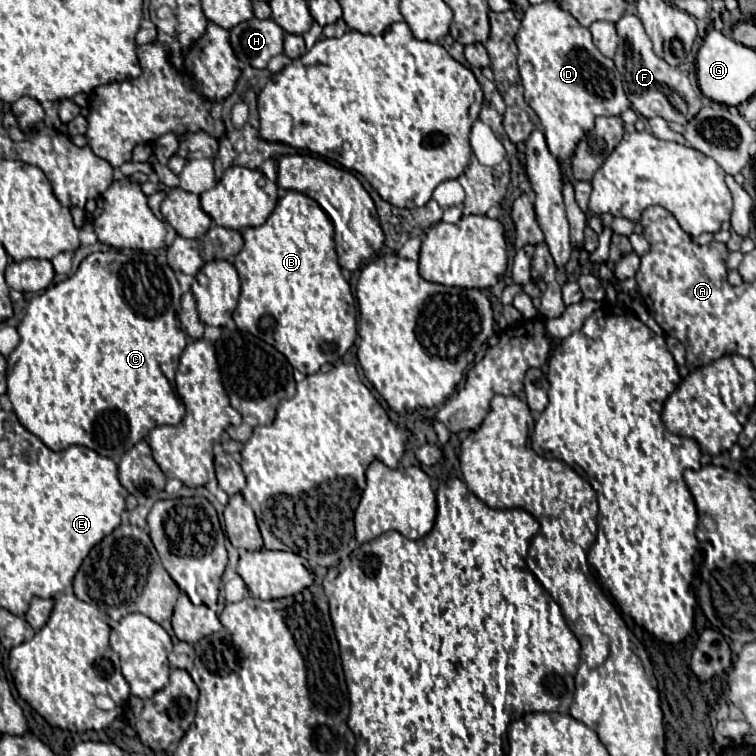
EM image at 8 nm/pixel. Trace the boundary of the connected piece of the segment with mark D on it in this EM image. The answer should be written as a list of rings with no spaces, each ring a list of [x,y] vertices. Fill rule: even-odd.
[[[555,1],[529,5],[521,29],[515,35],[515,43],[519,47],[517,63],[525,101],[539,115],[545,127],[547,147],[559,161],[573,155],[579,139],[593,129],[595,117],[621,115],[631,107],[613,59],[601,55],[593,45],[589,29],[581,27],[577,19]]]

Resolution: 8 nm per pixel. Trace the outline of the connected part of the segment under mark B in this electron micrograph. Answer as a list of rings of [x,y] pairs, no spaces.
[[[285,191],[269,219],[259,227],[245,229],[243,239],[245,247],[233,261],[241,279],[241,297],[233,311],[237,327],[273,345],[303,375],[317,373],[325,363],[339,363],[357,337],[357,311],[349,283],[345,283],[337,263],[333,223],[327,213],[311,197],[299,191]]]

